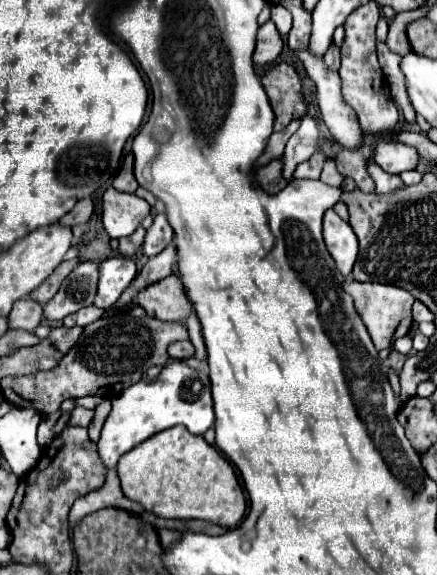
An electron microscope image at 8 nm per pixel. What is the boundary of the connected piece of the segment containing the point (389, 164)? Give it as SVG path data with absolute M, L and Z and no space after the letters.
M400 141L378 143L374 151L374 161L388 173L402 173L412 171L418 165L418 151Z

